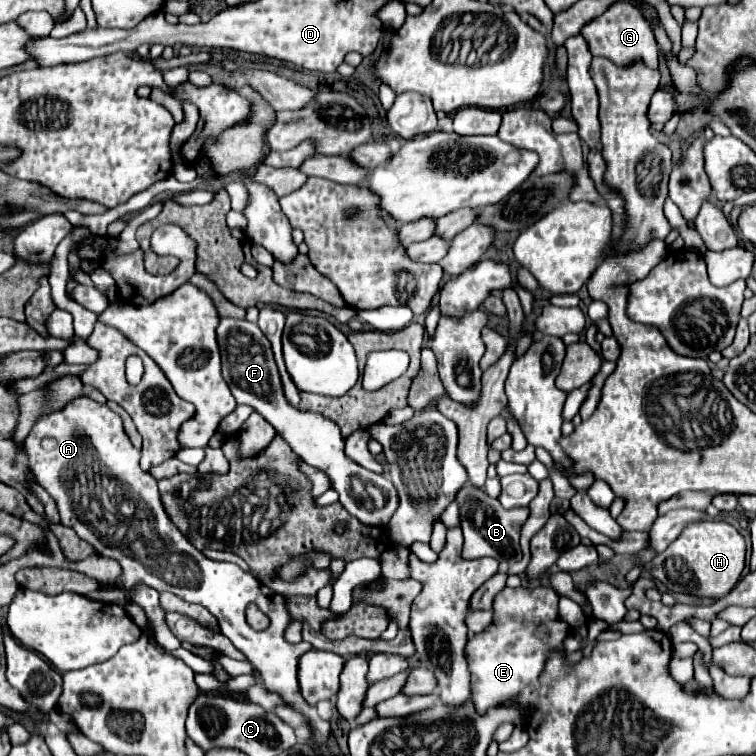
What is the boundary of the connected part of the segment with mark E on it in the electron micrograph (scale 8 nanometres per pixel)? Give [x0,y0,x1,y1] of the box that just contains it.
[465,587,569,715]

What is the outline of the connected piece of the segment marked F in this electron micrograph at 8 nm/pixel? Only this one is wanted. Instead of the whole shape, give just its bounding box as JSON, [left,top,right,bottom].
[217,317,399,525]

